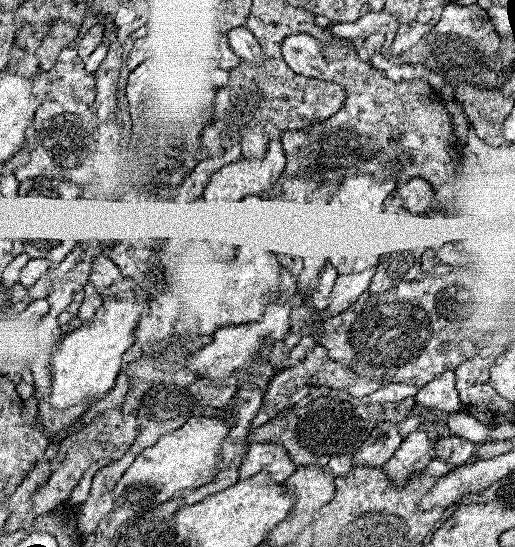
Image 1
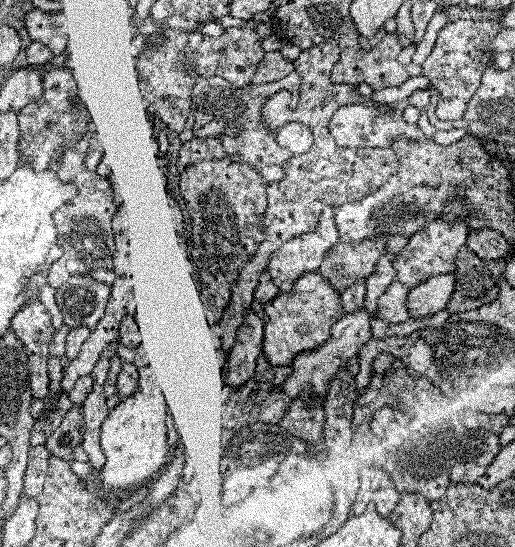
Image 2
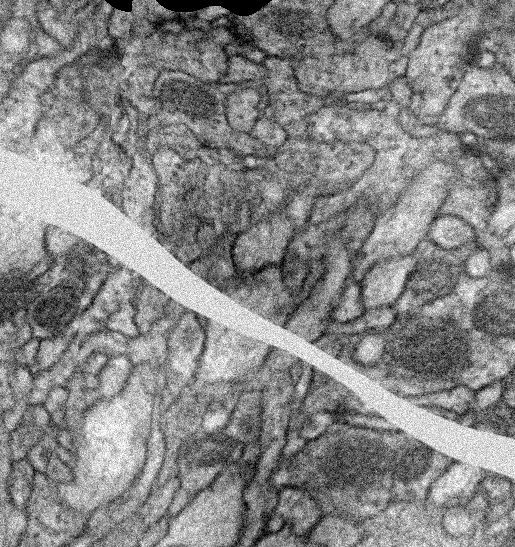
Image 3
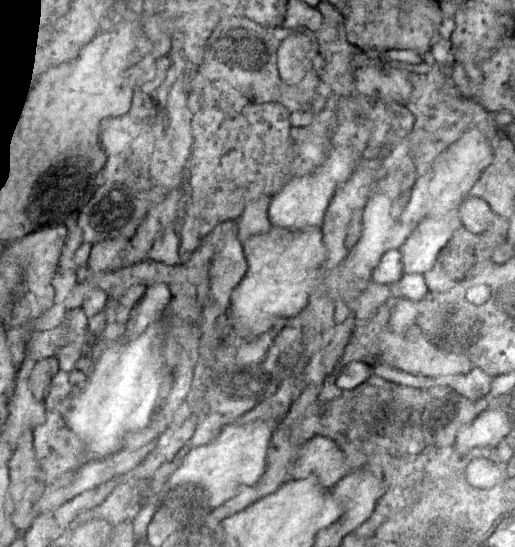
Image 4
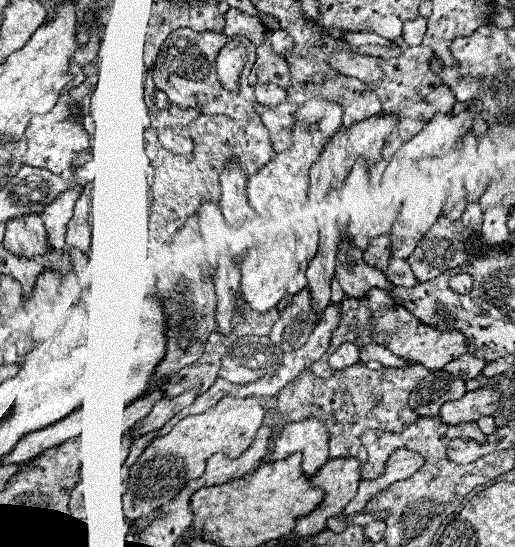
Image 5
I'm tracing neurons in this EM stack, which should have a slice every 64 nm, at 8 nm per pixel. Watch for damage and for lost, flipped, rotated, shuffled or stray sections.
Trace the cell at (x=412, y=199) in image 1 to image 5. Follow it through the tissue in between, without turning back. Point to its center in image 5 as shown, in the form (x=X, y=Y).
(x=456, y=204)

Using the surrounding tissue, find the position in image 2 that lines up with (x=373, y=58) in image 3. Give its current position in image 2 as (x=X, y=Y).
(x=393, y=55)

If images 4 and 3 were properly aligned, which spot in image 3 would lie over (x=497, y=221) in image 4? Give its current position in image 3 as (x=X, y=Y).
(x=470, y=234)

